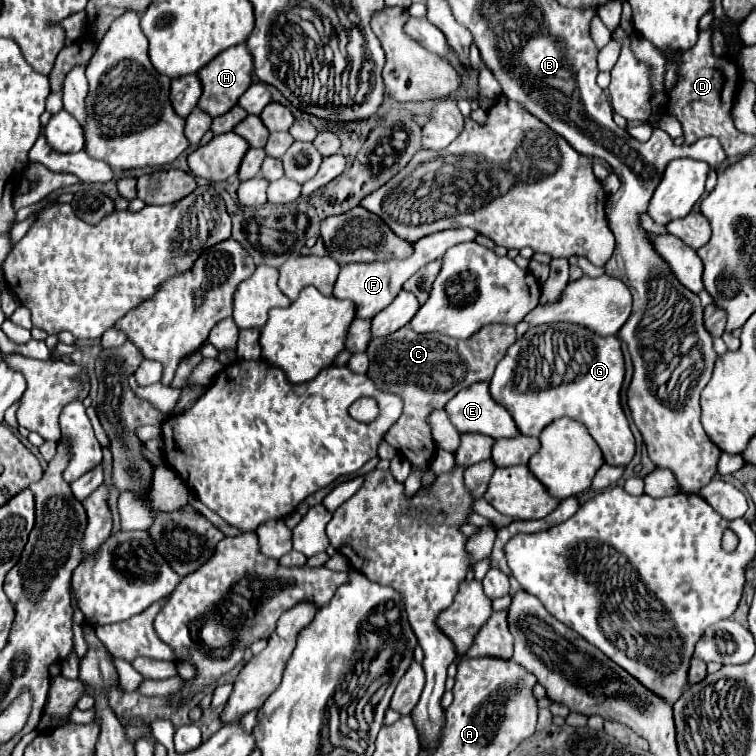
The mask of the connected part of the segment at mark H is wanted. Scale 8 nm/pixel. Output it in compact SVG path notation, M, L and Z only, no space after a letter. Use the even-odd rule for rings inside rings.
M245 44L223 50L219 56L215 56L215 60L211 60L211 64L207 64L207 68L201 68L197 72L197 76L199 76L201 84L203 84L203 94L201 94L197 106L203 112L207 112L209 116L213 116L213 118L225 114L227 110L231 110L237 104L239 96L249 88L251 72L253 72L253 58L247 52Z

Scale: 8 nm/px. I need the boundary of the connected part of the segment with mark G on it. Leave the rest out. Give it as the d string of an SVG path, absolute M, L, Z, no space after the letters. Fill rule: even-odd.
M547 324L529 328L511 344L507 356L495 368L489 392L513 416L521 434L537 438L553 420L575 418L585 424L607 464L627 466L635 454L635 438L619 400L623 374L625 364L617 336L601 338L575 324ZM555 334L563 336L563 364L555 364Z

